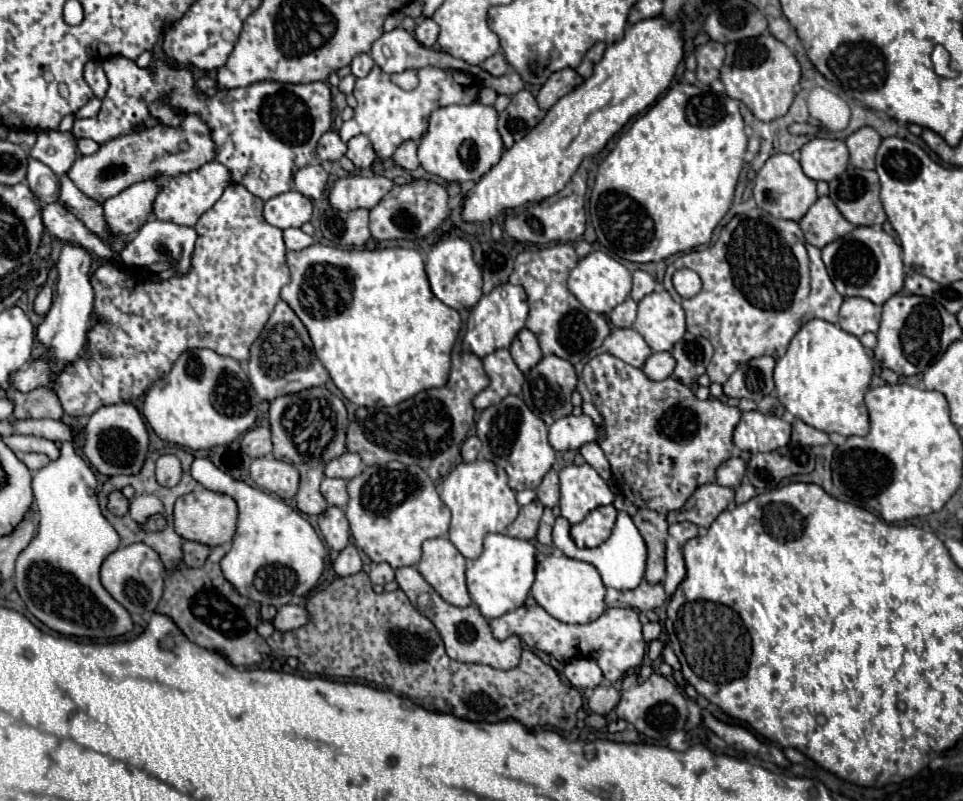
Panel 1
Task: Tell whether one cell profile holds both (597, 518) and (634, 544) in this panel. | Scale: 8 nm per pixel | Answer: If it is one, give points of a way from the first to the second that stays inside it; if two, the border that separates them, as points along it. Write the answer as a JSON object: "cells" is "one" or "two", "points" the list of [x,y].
{"cells":"two","points":[[571,525],[569,530],[570,537],[579,548],[598,547],[598,545],[602,545],[610,537],[618,511]]}

